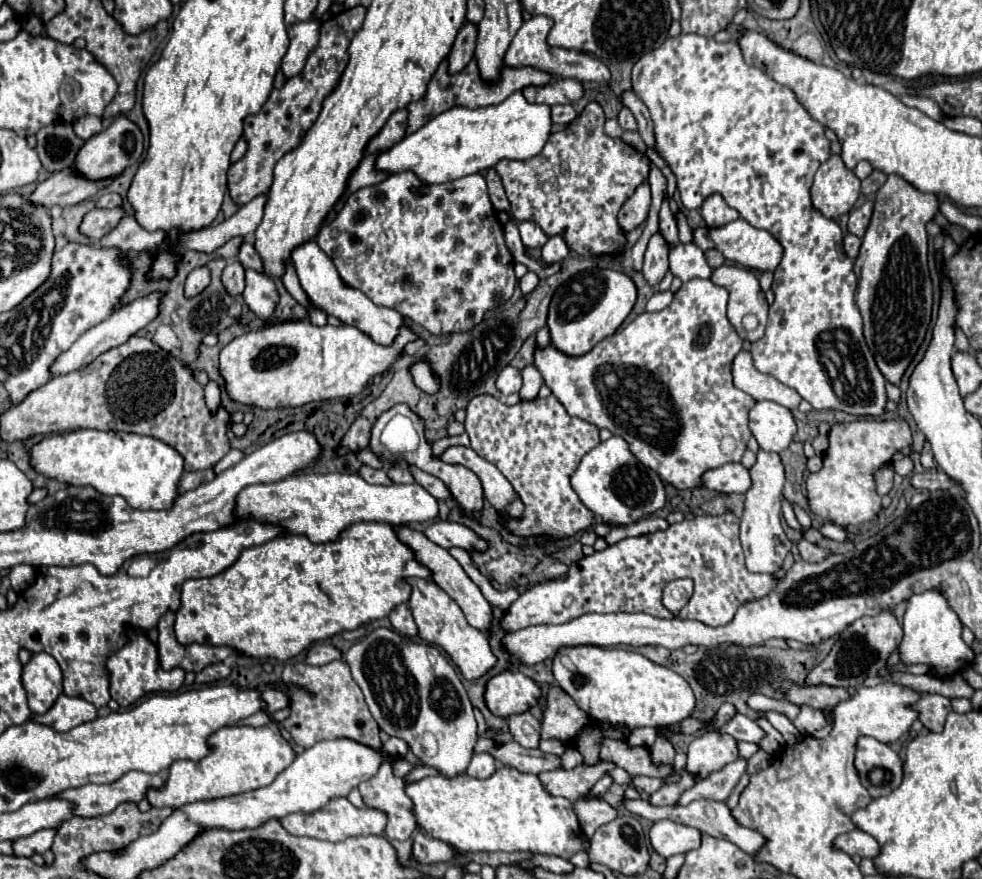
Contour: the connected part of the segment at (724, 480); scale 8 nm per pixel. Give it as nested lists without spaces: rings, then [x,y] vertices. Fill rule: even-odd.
[[[726,463],[724,467],[704,471],[702,485],[718,493],[746,493],[750,487],[750,475],[742,463]]]

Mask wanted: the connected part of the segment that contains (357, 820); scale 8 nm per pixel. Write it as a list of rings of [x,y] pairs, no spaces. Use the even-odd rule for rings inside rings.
[[[332,799],[326,807],[320,811],[314,811],[310,815],[286,815],[280,819],[282,827],[298,837],[314,837],[314,839],[324,839],[324,841],[344,841],[348,837],[358,837],[358,835],[380,835],[386,829],[386,815],[378,809],[356,809],[348,799]]]

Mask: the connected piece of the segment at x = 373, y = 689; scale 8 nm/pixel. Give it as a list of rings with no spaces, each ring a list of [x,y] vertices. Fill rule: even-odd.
[[[380,627],[356,641],[344,659],[382,731],[404,739],[424,765],[436,767],[446,777],[466,771],[474,743],[478,741],[476,717],[466,689],[440,649],[400,635],[394,629]],[[424,733],[434,733],[438,741],[436,757],[424,753]]]

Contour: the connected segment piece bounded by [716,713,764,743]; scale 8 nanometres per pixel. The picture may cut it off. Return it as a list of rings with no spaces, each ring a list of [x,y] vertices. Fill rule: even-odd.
[[[736,713],[728,723],[724,723],[724,727],[718,727],[716,731],[732,735],[736,741],[750,741],[750,743],[760,743],[760,739],[764,737],[764,731],[752,719],[740,713]]]

